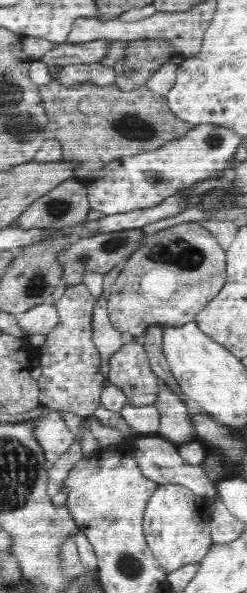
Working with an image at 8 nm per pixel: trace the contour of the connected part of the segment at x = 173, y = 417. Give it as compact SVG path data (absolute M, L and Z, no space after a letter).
M161 379L158 386L154 407L160 414L160 426L156 434L177 446L195 440L197 434L184 400Z

